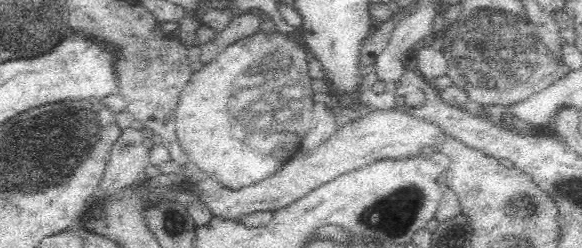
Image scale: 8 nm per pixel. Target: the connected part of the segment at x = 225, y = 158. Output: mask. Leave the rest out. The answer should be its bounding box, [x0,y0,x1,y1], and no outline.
[176,30,313,188]

